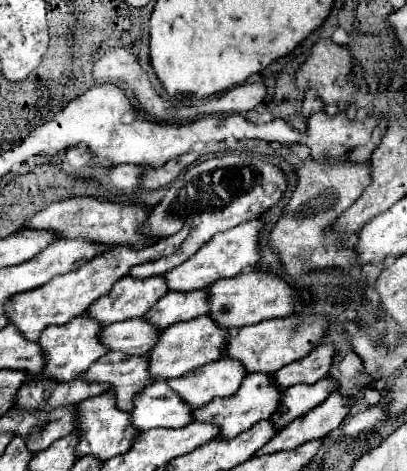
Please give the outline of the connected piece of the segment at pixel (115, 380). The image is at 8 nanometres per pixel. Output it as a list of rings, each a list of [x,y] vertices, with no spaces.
[[[110,351],[94,361],[94,365],[90,365],[90,369],[80,375],[80,379],[88,383],[106,383],[108,391],[114,393],[118,409],[126,413],[132,409],[132,397],[152,383],[146,355],[138,357],[120,351]]]

